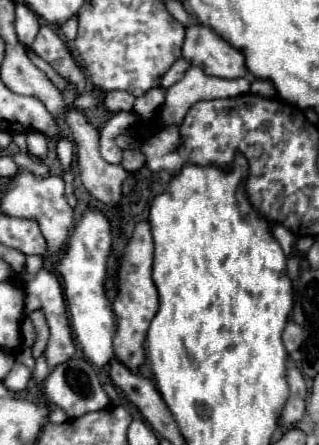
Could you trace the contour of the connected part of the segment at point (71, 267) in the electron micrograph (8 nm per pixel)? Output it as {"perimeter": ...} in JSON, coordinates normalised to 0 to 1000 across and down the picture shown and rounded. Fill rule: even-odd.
{"perimeter":[[[276,472],[213,535],[213,562],[176,589],[176,611],[201,629],[201,661],[238,769],[251,773],[276,813],[288,813],[307,827],[345,818],[345,809],[357,804],[351,764],[364,742],[364,715],[326,661],[326,620],[332,620],[332,584],[345,571],[345,553],[351,553],[351,530],[345,530],[339,490],[301,472]]]}

